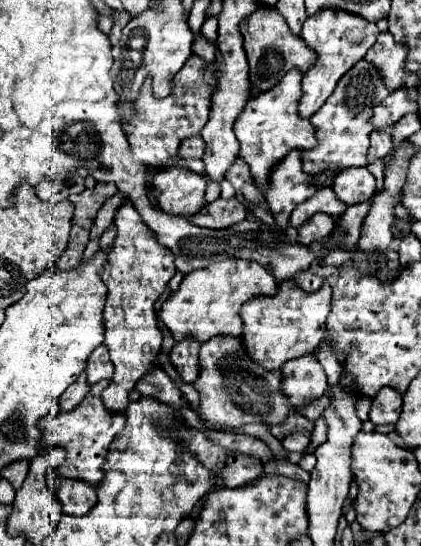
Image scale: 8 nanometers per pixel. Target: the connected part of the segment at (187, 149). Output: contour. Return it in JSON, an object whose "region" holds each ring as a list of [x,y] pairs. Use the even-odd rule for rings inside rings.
{"region":[[[194,135],[194,137],[188,137],[184,139],[184,143],[180,145],[180,159],[202,159],[204,157],[204,151],[206,151],[206,143],[200,135]]]}

